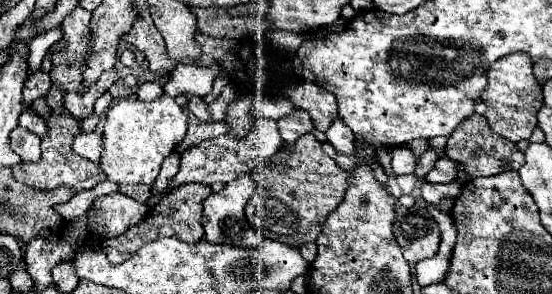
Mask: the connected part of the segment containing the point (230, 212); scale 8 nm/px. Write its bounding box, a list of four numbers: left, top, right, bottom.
[203,174,261,248]

